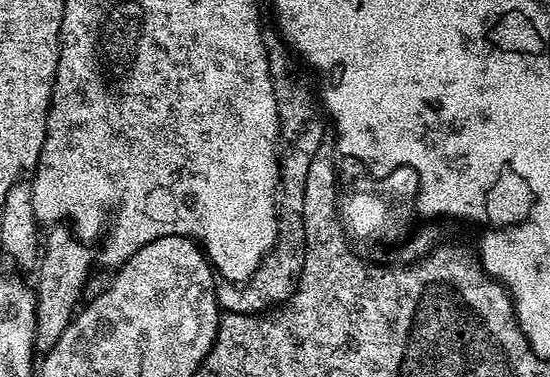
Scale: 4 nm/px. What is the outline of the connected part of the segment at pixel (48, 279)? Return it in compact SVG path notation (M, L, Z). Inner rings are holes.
M55 227L48 233L51 234L48 237L46 234L45 248L42 250L37 262L39 282L34 282L33 285L35 295L35 351L39 355L46 355L57 343L57 339L61 339L61 335L65 335L65 327L69 327L71 318L75 316L77 310L80 308L81 300L79 301L79 296L82 295L83 284L86 283L87 276L91 273L91 257L93 261L93 253L87 250L90 248L84 242L80 241L70 228Z

